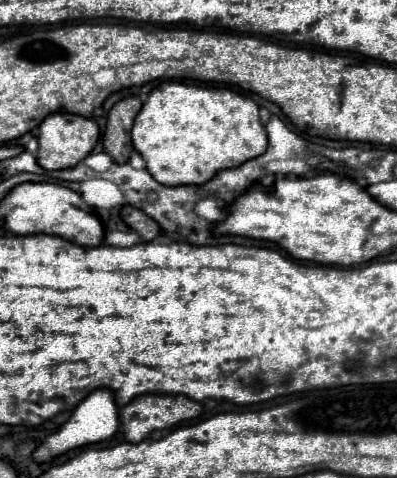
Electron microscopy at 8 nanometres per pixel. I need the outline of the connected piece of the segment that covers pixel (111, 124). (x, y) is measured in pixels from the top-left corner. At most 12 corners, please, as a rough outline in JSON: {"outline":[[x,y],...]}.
{"outline":[[139,97],[117,101],[107,117],[103,149],[115,163],[133,151],[131,127]]}

